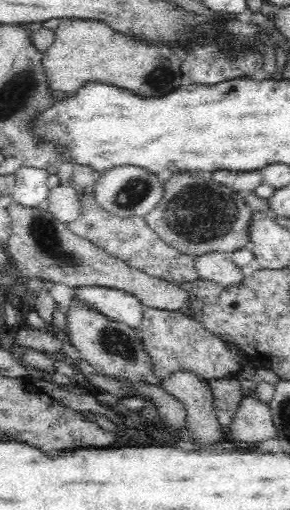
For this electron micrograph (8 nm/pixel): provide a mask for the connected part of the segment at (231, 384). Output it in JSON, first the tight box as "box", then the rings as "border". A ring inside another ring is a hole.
{"box":[206,375,246,427],"border":[[[232,375],[210,379],[206,383],[213,394],[213,408],[215,408],[218,422],[223,427],[229,426],[239,409],[241,400],[246,397],[241,390],[240,381],[236,375]]]}

